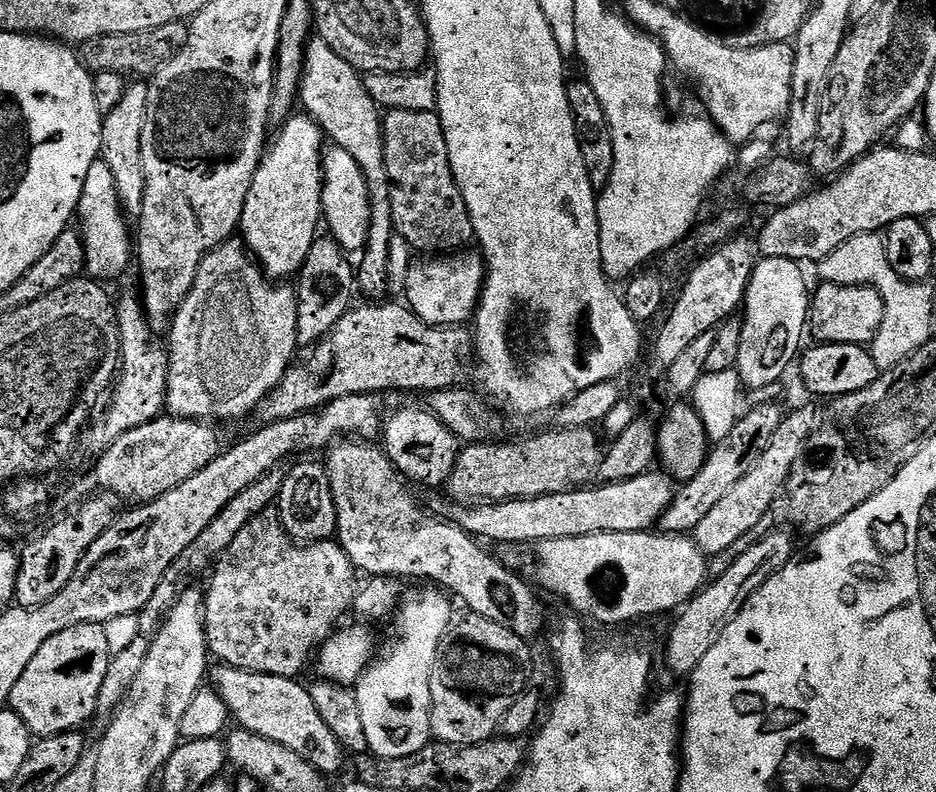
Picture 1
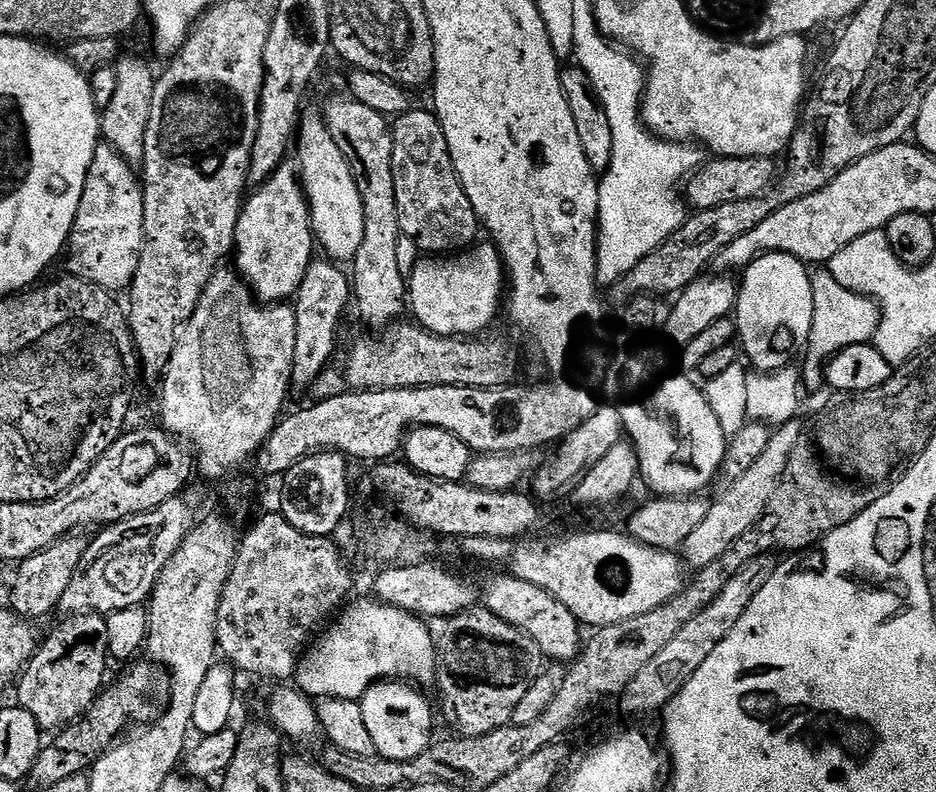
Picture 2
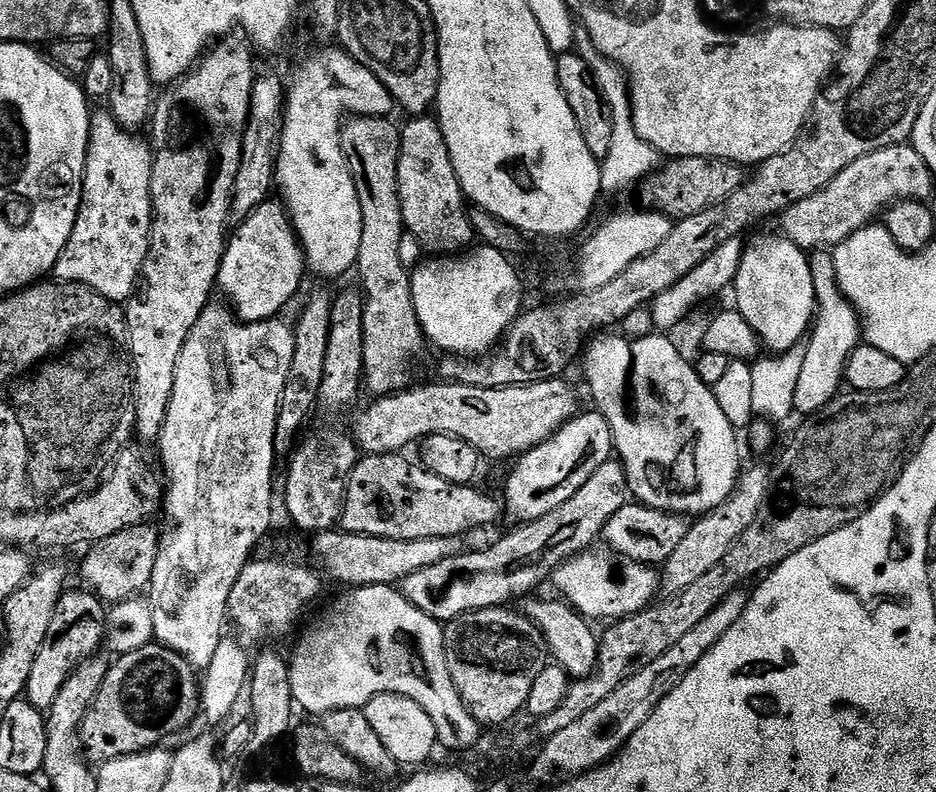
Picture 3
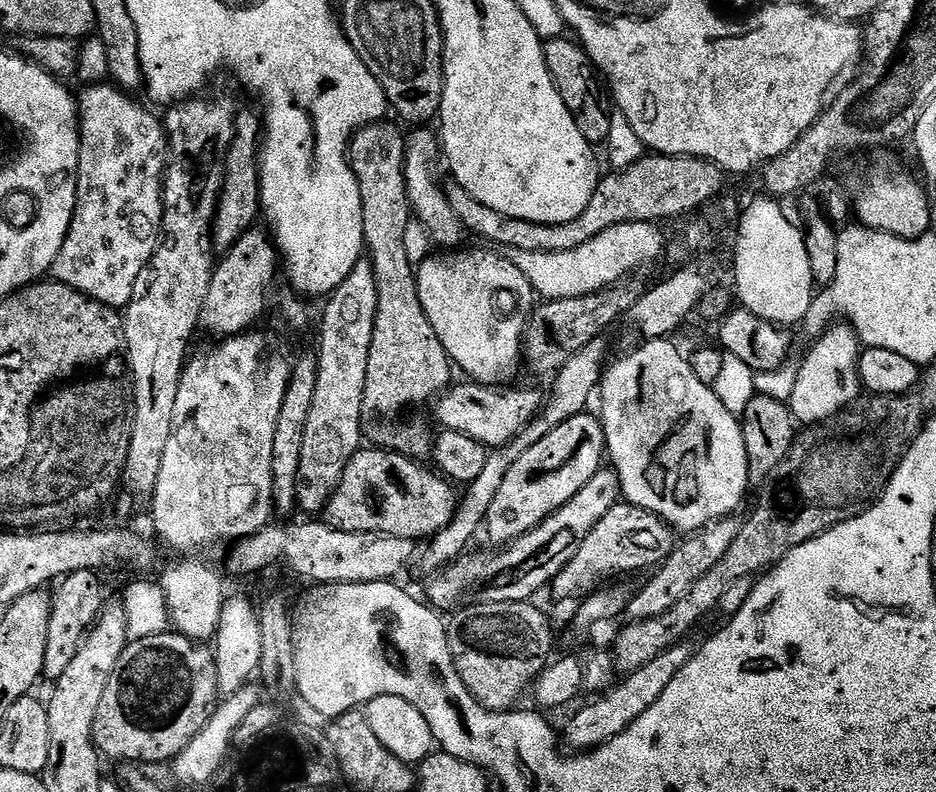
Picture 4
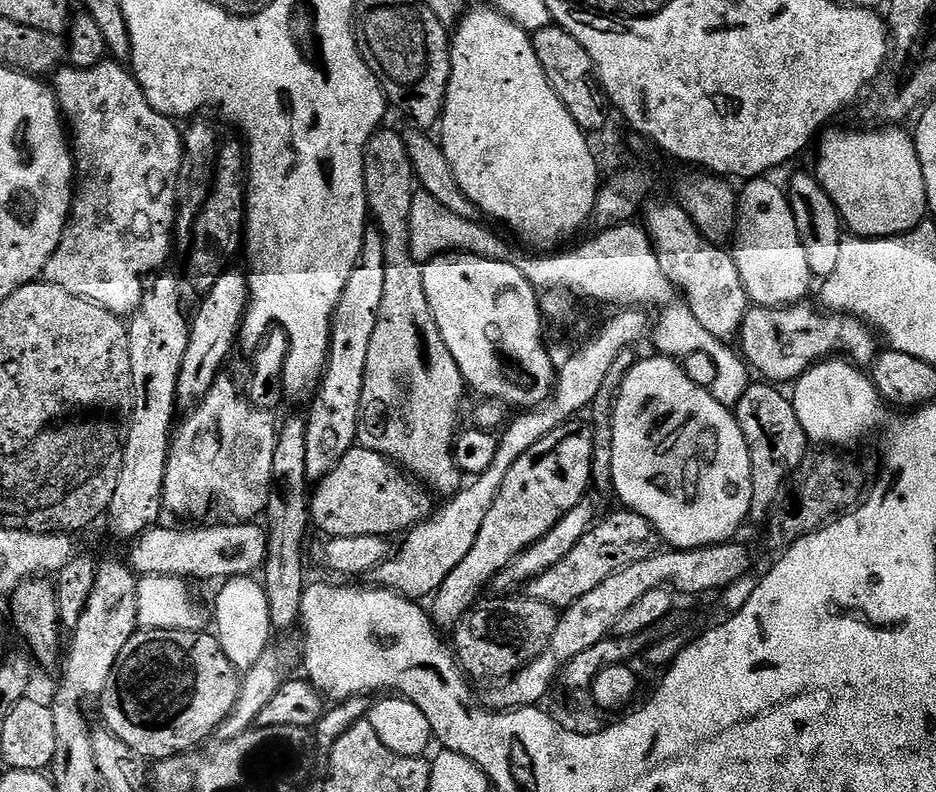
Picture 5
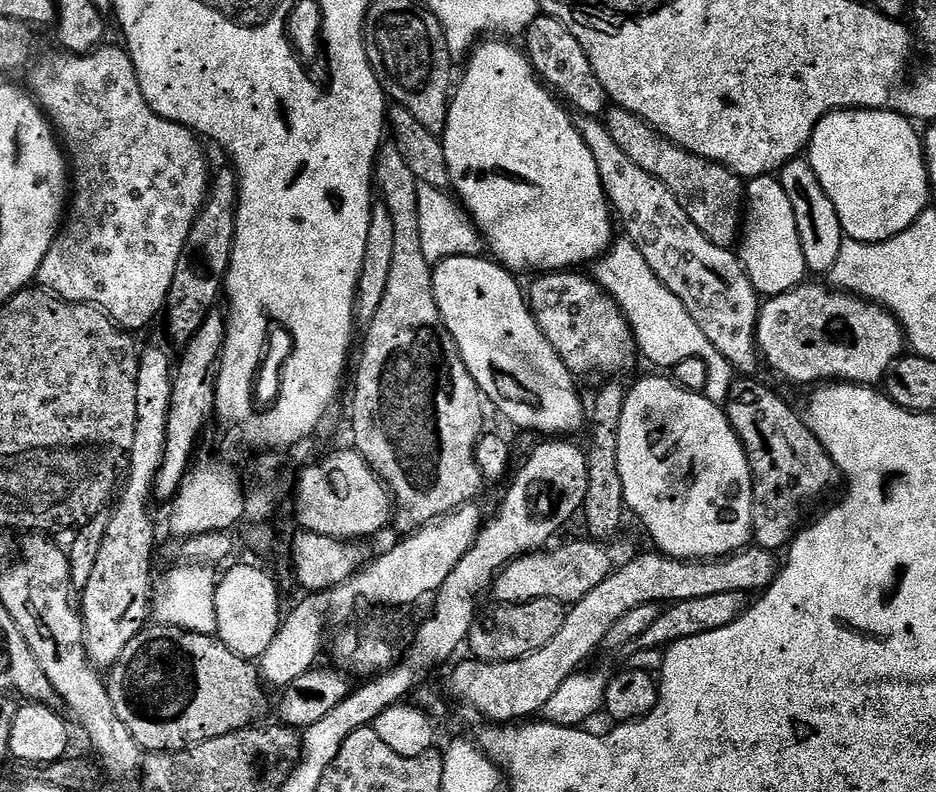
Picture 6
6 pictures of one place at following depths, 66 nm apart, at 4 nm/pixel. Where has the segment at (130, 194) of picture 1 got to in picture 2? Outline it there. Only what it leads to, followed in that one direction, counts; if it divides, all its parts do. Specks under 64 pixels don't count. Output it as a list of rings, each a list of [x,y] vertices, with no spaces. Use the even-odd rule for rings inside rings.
[[[134,54],[121,55],[114,67],[117,77],[116,94],[108,108],[101,113],[101,135],[125,161],[138,166],[144,160],[146,126],[149,125],[157,77],[149,64]]]

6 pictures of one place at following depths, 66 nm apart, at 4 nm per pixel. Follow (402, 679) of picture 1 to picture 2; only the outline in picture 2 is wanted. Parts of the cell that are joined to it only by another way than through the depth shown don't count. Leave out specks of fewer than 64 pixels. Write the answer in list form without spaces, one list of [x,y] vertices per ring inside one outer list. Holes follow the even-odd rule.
[[[381,682],[373,684],[366,690],[366,694],[360,697],[359,704],[363,721],[366,722],[366,728],[370,732],[370,737],[373,738],[376,752],[379,755],[391,760],[409,760],[418,754],[422,754],[428,749],[428,745],[433,743],[432,708],[424,701],[424,696],[420,692],[423,691],[417,690],[404,682]]]

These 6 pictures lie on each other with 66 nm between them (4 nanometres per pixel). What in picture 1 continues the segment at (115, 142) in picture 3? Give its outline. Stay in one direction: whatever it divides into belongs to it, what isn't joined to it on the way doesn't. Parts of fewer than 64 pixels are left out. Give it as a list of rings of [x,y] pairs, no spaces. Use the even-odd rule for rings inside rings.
[[[97,159],[94,166],[90,166],[90,174],[86,174],[84,179],[84,193],[80,199],[78,209],[79,231],[82,233],[84,242],[84,267],[87,275],[97,282],[109,282],[116,280],[128,268],[128,263],[134,260],[134,236],[128,233],[129,217],[125,215],[125,210],[120,204],[118,186],[115,184],[114,174],[110,170],[104,159]]]

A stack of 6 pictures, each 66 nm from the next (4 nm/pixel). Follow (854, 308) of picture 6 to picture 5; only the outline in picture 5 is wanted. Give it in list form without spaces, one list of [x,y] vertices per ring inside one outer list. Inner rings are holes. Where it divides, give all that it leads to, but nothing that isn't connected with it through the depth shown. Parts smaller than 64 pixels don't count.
[[[808,302],[778,308],[749,307],[738,337],[741,357],[768,382],[794,382],[807,368],[829,358],[847,358],[857,366],[871,365],[878,355],[877,333],[857,316],[820,316],[821,309],[816,308],[811,308]]]

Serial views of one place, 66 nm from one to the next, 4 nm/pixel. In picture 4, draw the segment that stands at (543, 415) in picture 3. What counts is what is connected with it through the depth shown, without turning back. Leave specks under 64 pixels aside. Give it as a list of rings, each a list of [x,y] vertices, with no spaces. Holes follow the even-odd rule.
[[[475,382],[453,383],[435,401],[436,420],[441,429],[466,434],[474,442],[482,442],[491,450],[509,444],[536,416],[540,415],[542,396],[532,388],[517,386],[489,386]]]

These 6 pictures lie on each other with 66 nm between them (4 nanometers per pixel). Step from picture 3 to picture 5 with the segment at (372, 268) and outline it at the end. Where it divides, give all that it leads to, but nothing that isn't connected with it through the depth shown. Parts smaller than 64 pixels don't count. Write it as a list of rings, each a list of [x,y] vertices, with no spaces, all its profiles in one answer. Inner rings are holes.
[[[384,126],[370,138],[364,147],[364,181],[368,210],[384,242],[384,281],[382,310],[378,310],[378,323],[374,325],[374,335],[370,338],[370,351],[366,353],[366,378],[362,382],[356,439],[359,447],[382,454],[396,467],[404,469],[413,481],[419,482],[429,493],[451,498],[462,487],[462,473],[452,457],[452,446],[461,427],[460,407],[464,404],[466,385],[462,370],[458,370],[458,362],[454,362],[454,354],[450,354],[450,350],[446,350],[446,342],[442,342],[430,302],[426,302],[421,261],[415,260],[410,250],[410,206],[418,185],[406,154],[404,137],[399,131],[391,132],[388,126]]]

